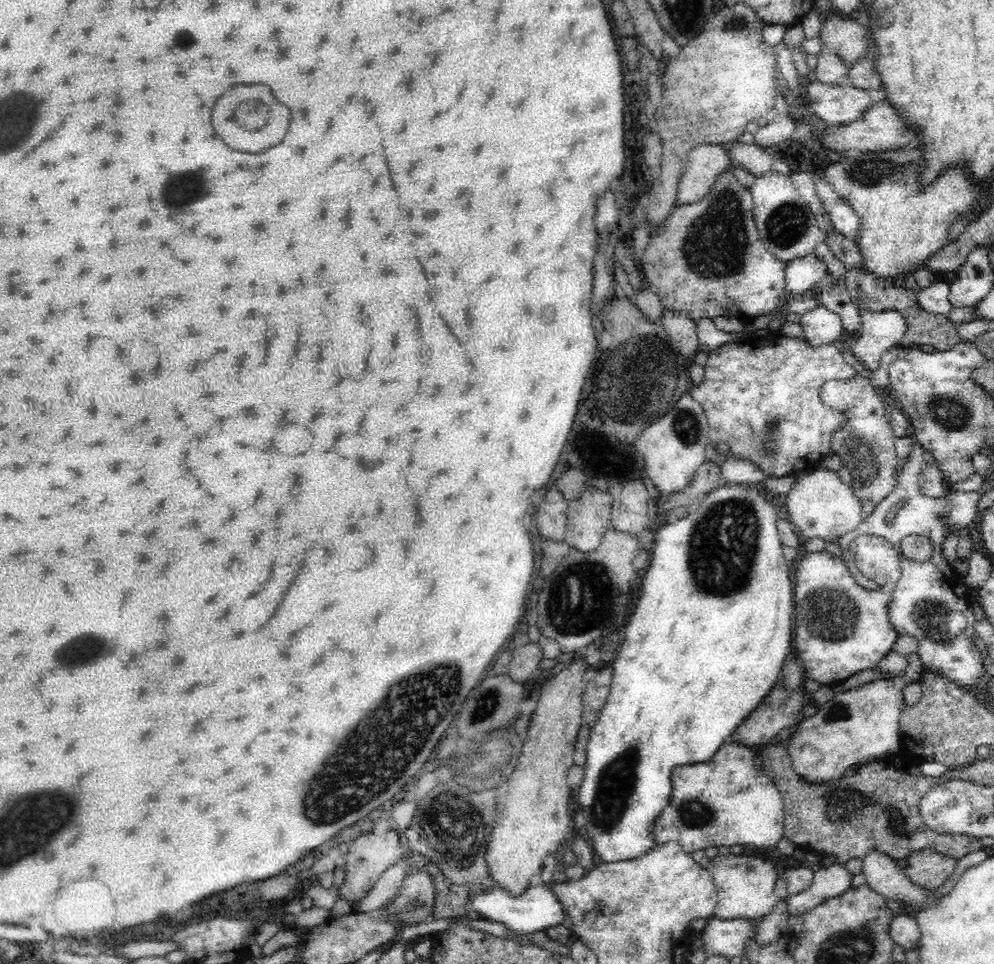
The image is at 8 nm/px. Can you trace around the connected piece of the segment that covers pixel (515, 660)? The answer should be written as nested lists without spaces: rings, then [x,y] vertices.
[[[538,644],[518,646],[512,654],[512,662],[508,666],[508,676],[516,682],[526,682],[538,674],[542,662],[542,648]]]

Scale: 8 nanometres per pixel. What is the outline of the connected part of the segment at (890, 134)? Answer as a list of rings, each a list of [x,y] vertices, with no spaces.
[[[874,102],[872,106],[868,106],[868,110],[864,110],[864,114],[860,114],[860,118],[838,126],[828,126],[820,136],[820,140],[824,148],[836,152],[836,156],[848,150],[860,150],[862,154],[888,152],[894,148],[906,148],[916,140],[916,134],[912,134],[912,130],[908,128],[910,126],[904,126],[904,118],[900,118],[888,102],[878,102],[878,104]]]

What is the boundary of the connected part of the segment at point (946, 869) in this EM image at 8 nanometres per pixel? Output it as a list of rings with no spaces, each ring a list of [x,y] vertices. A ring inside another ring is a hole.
[[[924,848],[908,858],[906,874],[914,884],[926,890],[936,890],[954,872],[956,862],[956,858],[948,858],[944,854],[934,852],[932,848]]]

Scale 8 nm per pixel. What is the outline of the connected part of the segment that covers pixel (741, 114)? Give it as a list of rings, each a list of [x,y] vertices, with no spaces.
[[[744,2],[732,8],[726,6],[680,50],[680,58],[672,58],[666,64],[662,110],[654,110],[664,142],[662,174],[654,180],[650,194],[646,194],[646,222],[652,224],[652,234],[678,208],[676,190],[680,174],[694,148],[704,144],[730,146],[732,142],[748,140],[746,126],[760,116],[774,114],[774,102],[784,92],[784,82],[780,88],[774,44],[768,46],[762,40],[764,26],[764,20]]]

